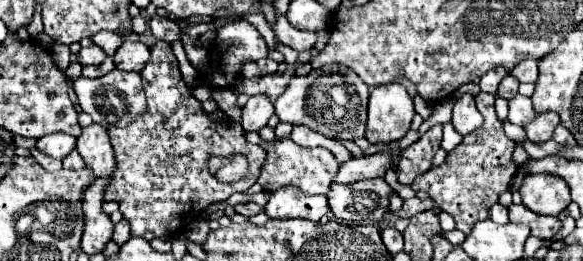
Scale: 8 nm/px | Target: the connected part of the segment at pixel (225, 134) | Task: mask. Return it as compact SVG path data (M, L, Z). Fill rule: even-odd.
M157 41L151 47L151 59L147 67L141 71L143 75L143 91L147 97L147 109L141 119L133 119L129 127L123 129L109 129L111 145L115 149L117 169L113 173L113 179L105 191L105 201L117 201L121 207L123 217L131 223L131 235L143 237L147 241L157 237L173 237L177 231L181 231L187 223L193 221L193 217L199 217L211 203L227 201L235 191L249 189L265 163L265 151L259 145L247 143L243 129L235 121L225 121L225 125L215 123L209 119L209 115L201 109L201 103L191 95L189 87L185 85L177 59L173 55L173 49L165 41ZM245 155L249 159L249 171L245 173L245 179L225 185L211 179L211 173L207 171L207 159L211 156Z

